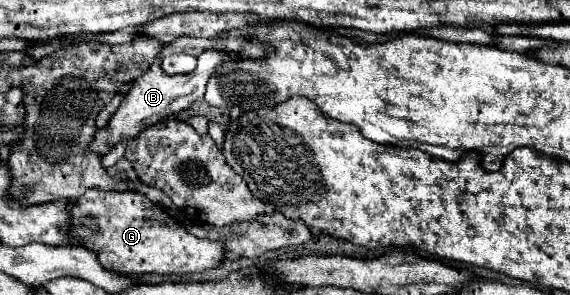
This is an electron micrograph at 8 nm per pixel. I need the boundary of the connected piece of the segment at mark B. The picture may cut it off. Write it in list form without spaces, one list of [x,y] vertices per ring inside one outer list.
[[[260,42],[260,44],[246,44],[240,52],[218,52],[218,50],[208,50],[204,54],[200,54],[198,58],[198,66],[194,72],[188,72],[188,74],[180,74],[180,76],[168,76],[162,68],[160,68],[160,60],[156,60],[148,72],[144,72],[140,78],[134,80],[134,86],[128,90],[126,98],[122,100],[118,112],[110,118],[110,124],[108,124],[108,130],[100,130],[94,138],[94,144],[92,144],[92,150],[98,152],[100,156],[104,156],[120,138],[134,138],[140,130],[144,130],[146,126],[150,124],[156,124],[156,120],[160,118],[168,118],[168,116],[174,116],[178,114],[180,110],[184,108],[190,108],[190,104],[204,96],[206,92],[206,84],[210,80],[212,74],[216,74],[216,68],[228,64],[228,62],[242,62],[242,60],[258,60],[258,58],[264,58],[268,52],[272,52],[274,46],[270,46],[268,42]]]

